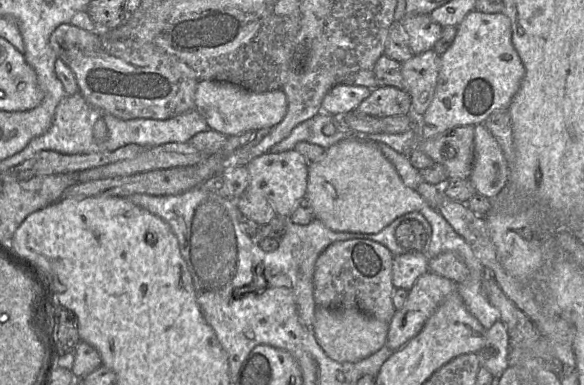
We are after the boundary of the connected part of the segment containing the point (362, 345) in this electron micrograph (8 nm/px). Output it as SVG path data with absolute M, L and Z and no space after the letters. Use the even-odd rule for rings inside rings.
M316 307L315 337L326 355L340 363L359 362L379 351L387 343L389 324L357 309L327 309Z

